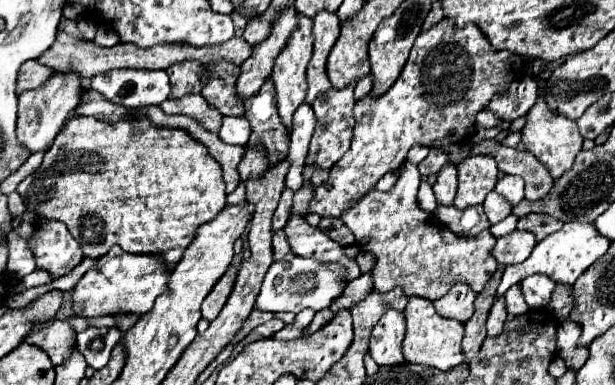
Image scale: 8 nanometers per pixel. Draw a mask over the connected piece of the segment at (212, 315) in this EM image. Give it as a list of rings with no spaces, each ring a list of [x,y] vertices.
[[[230,267],[228,271],[226,271],[226,275],[214,285],[214,289],[208,293],[208,297],[204,299],[204,303],[202,303],[202,317],[204,319],[208,319],[208,321],[212,321],[212,319],[216,319],[218,317],[218,313],[222,311],[222,307],[226,305],[224,301],[230,297],[228,293],[232,293],[232,287],[234,287],[234,281],[236,281],[236,271],[238,271],[238,267]]]

